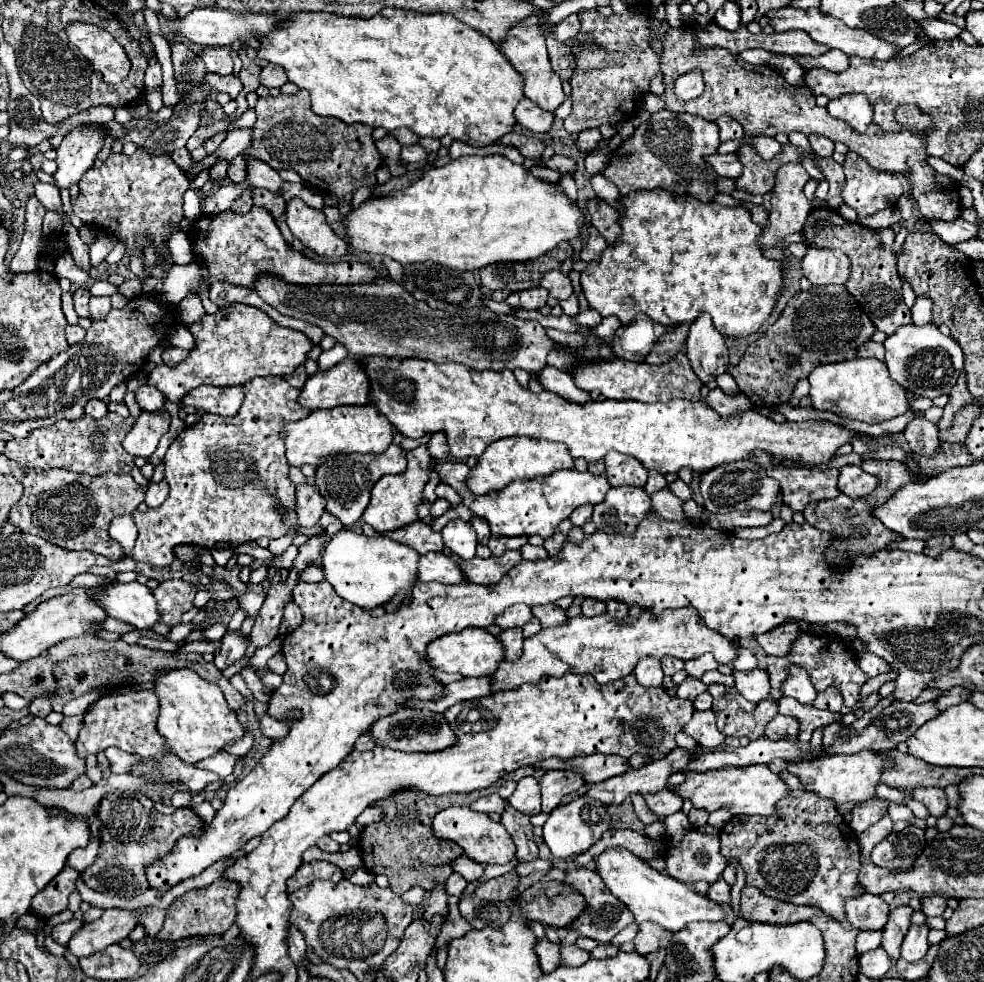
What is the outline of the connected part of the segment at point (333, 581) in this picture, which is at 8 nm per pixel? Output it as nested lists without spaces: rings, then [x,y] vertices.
[[[342,529],[326,543],[320,565],[324,569],[326,581],[342,599],[358,607],[376,607],[390,601],[400,589],[414,587],[418,559],[420,555],[414,549],[384,535],[366,537],[350,529]]]

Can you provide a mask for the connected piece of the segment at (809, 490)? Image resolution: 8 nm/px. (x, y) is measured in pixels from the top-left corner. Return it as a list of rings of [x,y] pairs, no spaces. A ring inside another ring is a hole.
[[[772,467],[770,475],[780,481],[782,485],[782,499],[786,505],[790,505],[790,485],[794,489],[794,499],[798,507],[804,507],[818,499],[832,499],[840,495],[836,481],[838,481],[838,469],[818,471],[818,469],[790,469],[786,467]]]

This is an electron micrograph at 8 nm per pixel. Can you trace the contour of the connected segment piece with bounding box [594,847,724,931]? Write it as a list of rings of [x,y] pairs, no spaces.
[[[622,847],[606,849],[594,859],[594,863],[596,863],[596,873],[602,877],[608,891],[634,913],[636,923],[654,921],[668,931],[680,931],[684,925],[692,921],[724,919],[724,911],[718,903],[710,901],[700,893],[694,893],[692,887],[686,887],[686,883],[652,869],[646,861],[642,861],[628,849],[622,849]]]

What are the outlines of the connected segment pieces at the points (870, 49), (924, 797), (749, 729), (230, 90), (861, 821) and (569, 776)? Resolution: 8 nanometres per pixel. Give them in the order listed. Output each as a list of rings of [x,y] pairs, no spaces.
[[[782,7],[782,9],[772,9],[768,13],[764,13],[770,19],[770,25],[774,27],[774,31],[782,33],[782,31],[790,31],[790,29],[800,29],[804,33],[808,33],[816,43],[828,45],[830,49],[840,49],[846,55],[856,55],[856,57],[868,57],[868,59],[892,59],[898,49],[894,49],[890,43],[870,35],[868,31],[860,31],[860,29],[850,29],[846,23],[840,23],[840,19],[832,19],[830,15],[824,15],[820,9],[796,9],[796,7]]]
[[[916,787],[916,791],[912,791],[914,799],[918,799],[920,803],[924,803],[928,807],[928,811],[934,817],[942,817],[944,811],[948,809],[948,801],[942,789],[938,787]]]
[[[710,685],[708,691],[714,697],[712,711],[716,713],[718,729],[726,737],[748,737],[754,741],[762,737],[764,723],[778,713],[778,705],[770,699],[750,703],[738,691],[728,691],[724,685]]]
[[[208,73],[206,79],[204,79],[204,83],[210,85],[212,89],[216,89],[216,91],[228,93],[232,99],[236,99],[238,93],[242,91],[242,81],[240,81],[236,75],[226,75],[226,77],[222,77],[222,75]]]
[[[870,799],[868,803],[860,803],[852,809],[852,821],[850,821],[850,827],[856,835],[864,833],[870,825],[874,825],[882,813],[886,811],[886,801],[880,801],[880,799]]]
[[[546,771],[546,775],[540,779],[542,789],[542,811],[550,813],[554,807],[560,805],[564,795],[570,795],[578,791],[584,785],[584,779],[580,779],[578,773],[572,771]]]

